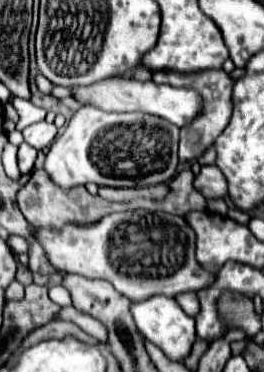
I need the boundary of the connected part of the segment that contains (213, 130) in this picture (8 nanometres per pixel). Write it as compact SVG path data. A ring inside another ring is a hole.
M155 71L153 73L155 83L167 83L173 87L193 87L205 97L205 113L197 117L185 131L181 131L181 141L179 141L179 159L189 161L199 157L201 153L207 151L207 147L213 145L213 141L223 133L225 125L229 123L231 111L233 111L233 79L225 71L199 71L199 73L175 73L175 71Z

